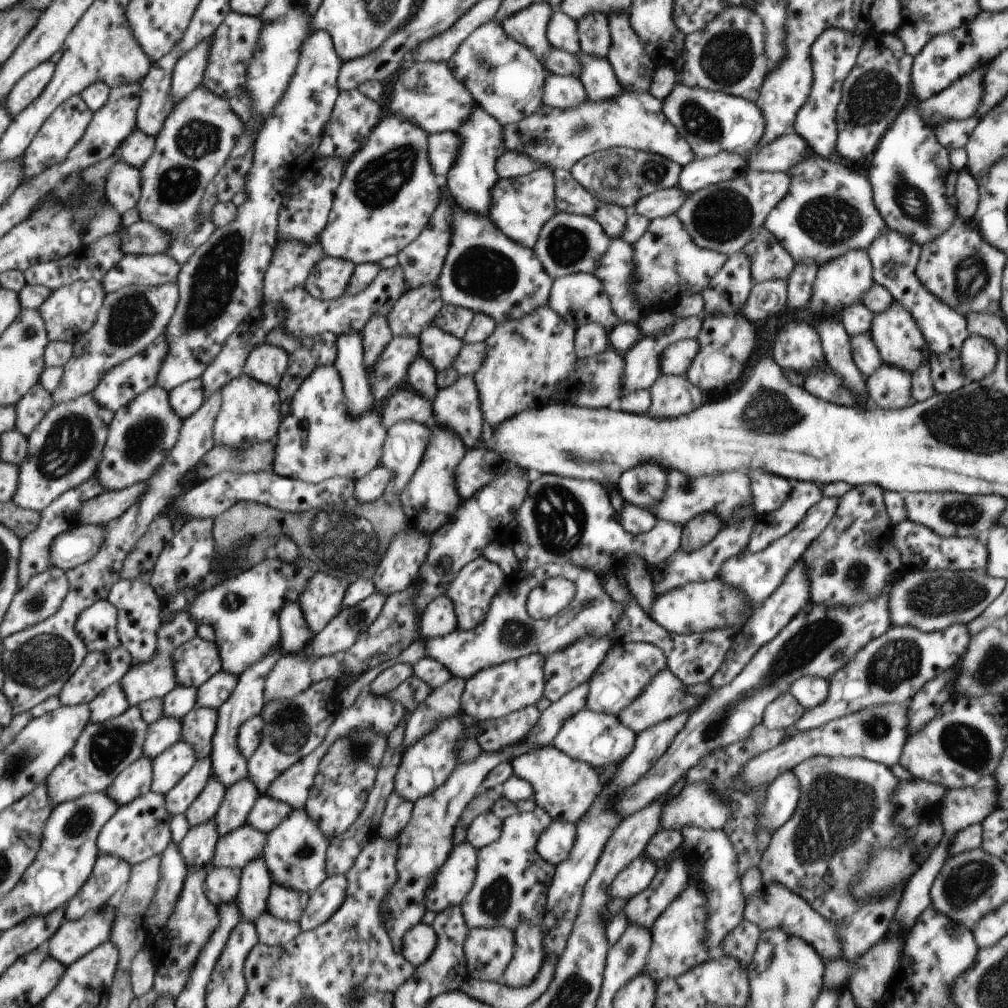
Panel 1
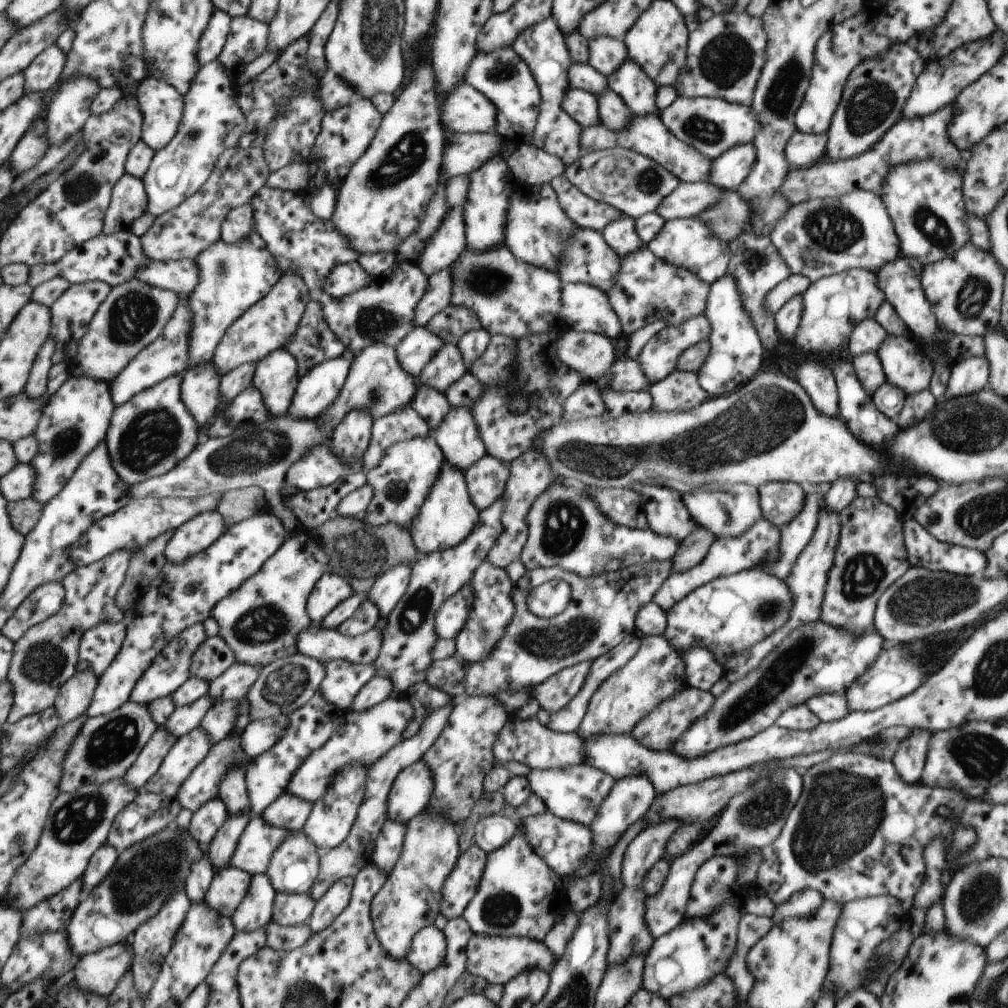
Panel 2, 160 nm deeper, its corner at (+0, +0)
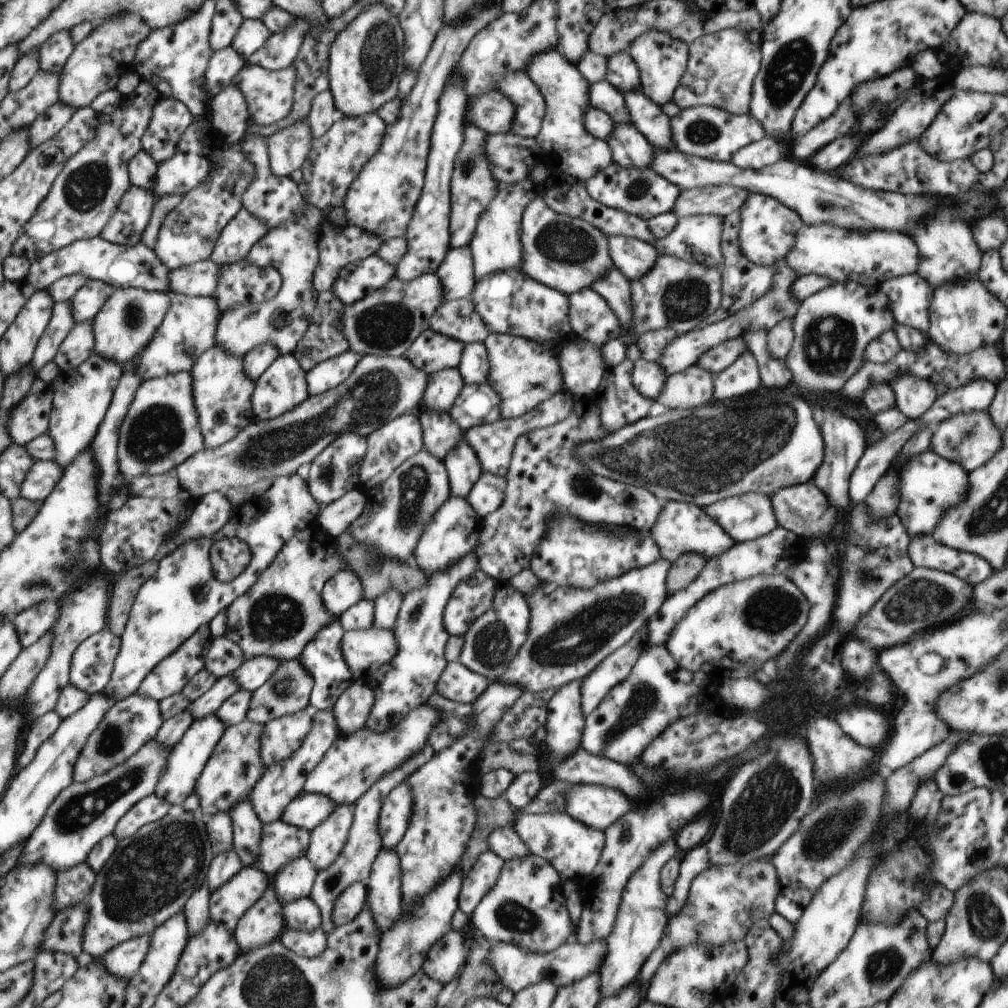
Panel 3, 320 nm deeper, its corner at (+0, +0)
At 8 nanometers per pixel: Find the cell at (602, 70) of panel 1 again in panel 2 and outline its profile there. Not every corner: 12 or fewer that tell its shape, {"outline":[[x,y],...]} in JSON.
{"outline":[[606,86],[597,97],[598,118],[620,132],[633,113],[626,102]]}

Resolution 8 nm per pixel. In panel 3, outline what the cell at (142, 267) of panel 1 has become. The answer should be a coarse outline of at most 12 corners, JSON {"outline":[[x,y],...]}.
{"outline":[[211,259],[170,271],[172,294],[212,297],[221,265]]}

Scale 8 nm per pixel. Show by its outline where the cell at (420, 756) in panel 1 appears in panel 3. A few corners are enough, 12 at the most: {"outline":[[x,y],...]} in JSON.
{"outline":[[407,782],[383,800],[377,827],[384,849],[402,840],[413,796]]}

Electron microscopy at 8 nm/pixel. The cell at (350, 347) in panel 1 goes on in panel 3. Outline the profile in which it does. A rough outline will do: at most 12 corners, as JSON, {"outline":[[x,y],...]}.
{"outline":[[340,434],[305,480],[321,507],[359,488],[367,437]]}

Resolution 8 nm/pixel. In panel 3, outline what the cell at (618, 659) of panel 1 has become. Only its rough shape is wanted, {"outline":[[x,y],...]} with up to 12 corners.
{"outline":[[649,646],[585,718],[594,756],[638,764],[717,680]]}

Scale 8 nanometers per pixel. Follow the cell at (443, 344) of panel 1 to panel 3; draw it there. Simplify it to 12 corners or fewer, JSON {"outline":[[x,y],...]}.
{"outline":[[457,368],[432,373],[423,410],[448,413],[464,387]]}

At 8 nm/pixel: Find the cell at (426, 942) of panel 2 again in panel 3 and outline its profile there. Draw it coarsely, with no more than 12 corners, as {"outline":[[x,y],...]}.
{"outline":[[453,930],[430,950],[422,970],[445,986],[458,979],[468,956]]}

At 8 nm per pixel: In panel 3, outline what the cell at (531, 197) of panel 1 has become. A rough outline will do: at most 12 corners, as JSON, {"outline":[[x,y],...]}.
{"outline":[[523,212],[521,271],[568,296],[613,267],[606,234]]}

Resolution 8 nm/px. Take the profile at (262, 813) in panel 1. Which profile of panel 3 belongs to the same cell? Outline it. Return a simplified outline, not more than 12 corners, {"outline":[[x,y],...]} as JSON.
{"outline":[[302,792],[281,820],[311,831],[337,806],[329,796]]}

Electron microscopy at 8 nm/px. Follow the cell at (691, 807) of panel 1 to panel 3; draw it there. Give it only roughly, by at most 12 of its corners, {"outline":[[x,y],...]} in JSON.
{"outline":[[668,838],[624,888],[602,999],[636,980],[662,940],[668,896],[660,870],[673,858]]}

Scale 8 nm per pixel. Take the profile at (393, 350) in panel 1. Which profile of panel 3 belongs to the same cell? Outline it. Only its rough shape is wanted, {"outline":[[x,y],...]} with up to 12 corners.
{"outline":[[428,328],[405,356],[431,375],[457,368],[465,344]]}

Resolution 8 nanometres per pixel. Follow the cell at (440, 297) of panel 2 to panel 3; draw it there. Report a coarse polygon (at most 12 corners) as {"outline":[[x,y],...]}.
{"outline":[[469,245],[450,249],[436,274],[443,300],[470,296],[477,280]]}

